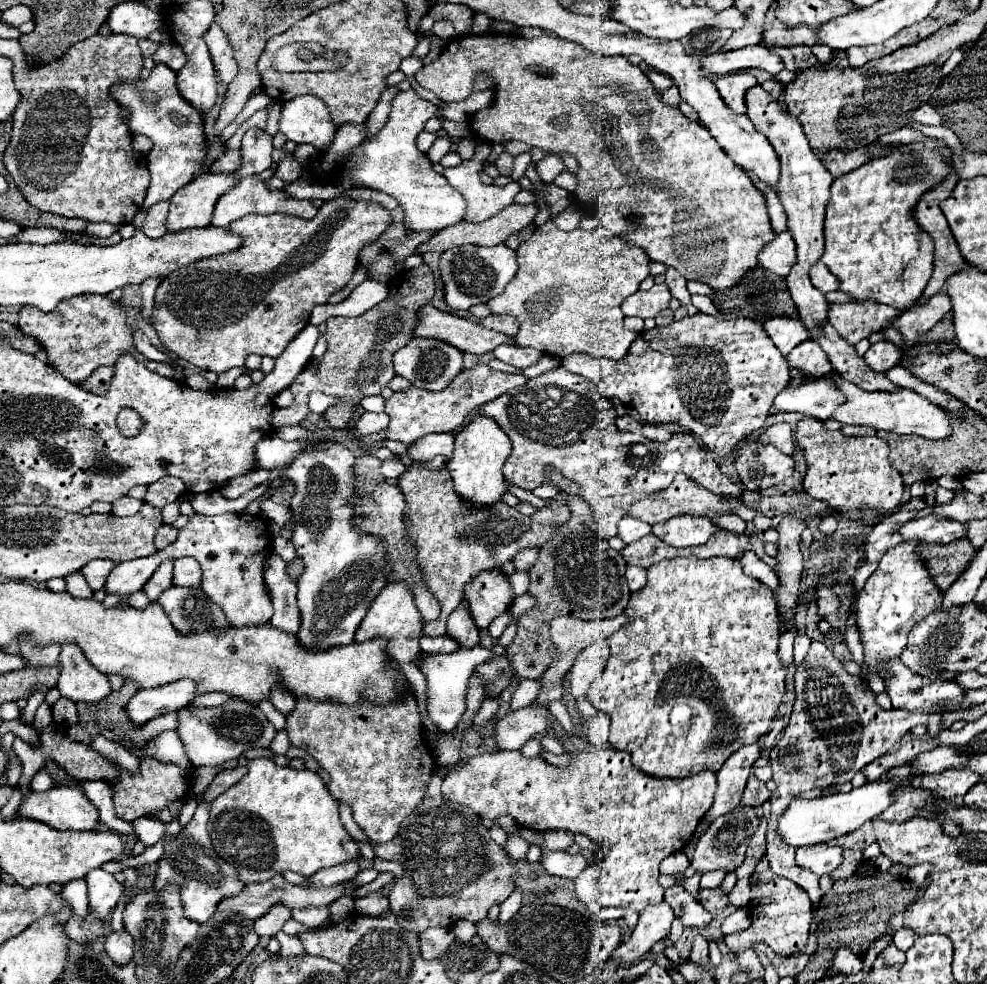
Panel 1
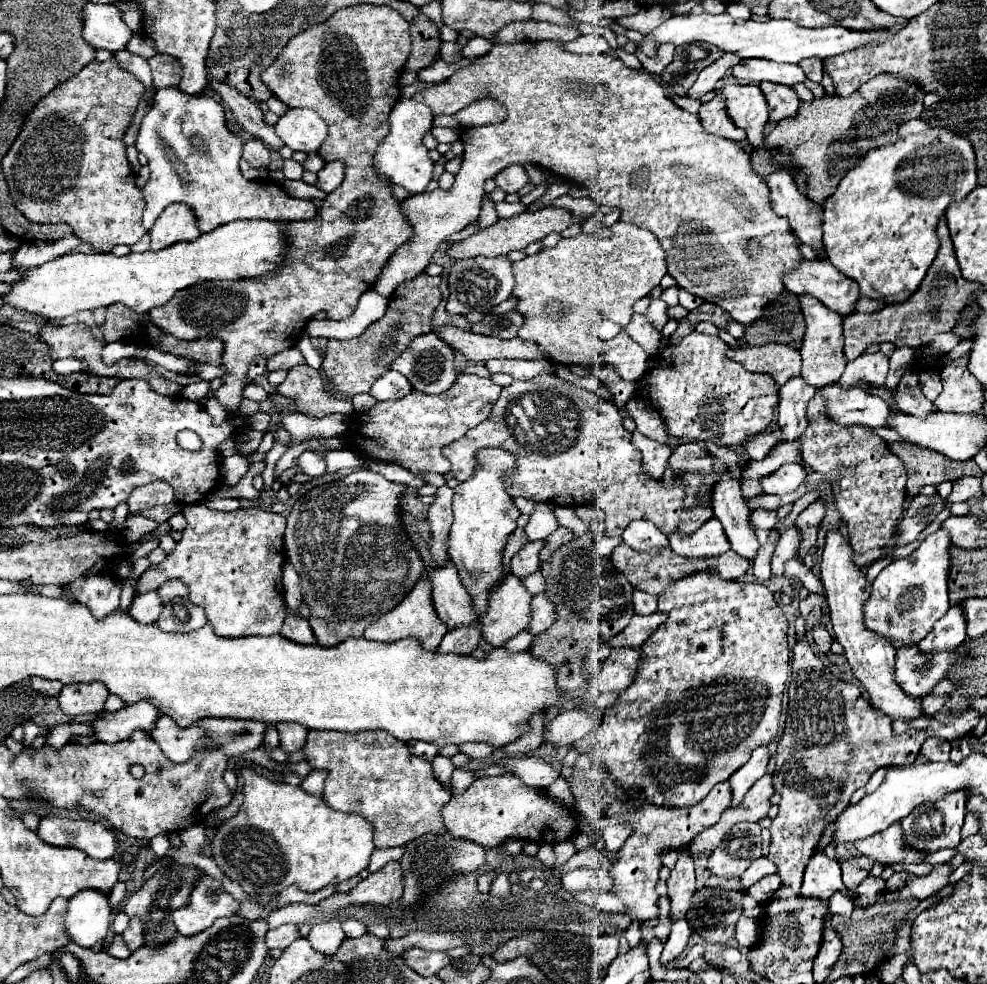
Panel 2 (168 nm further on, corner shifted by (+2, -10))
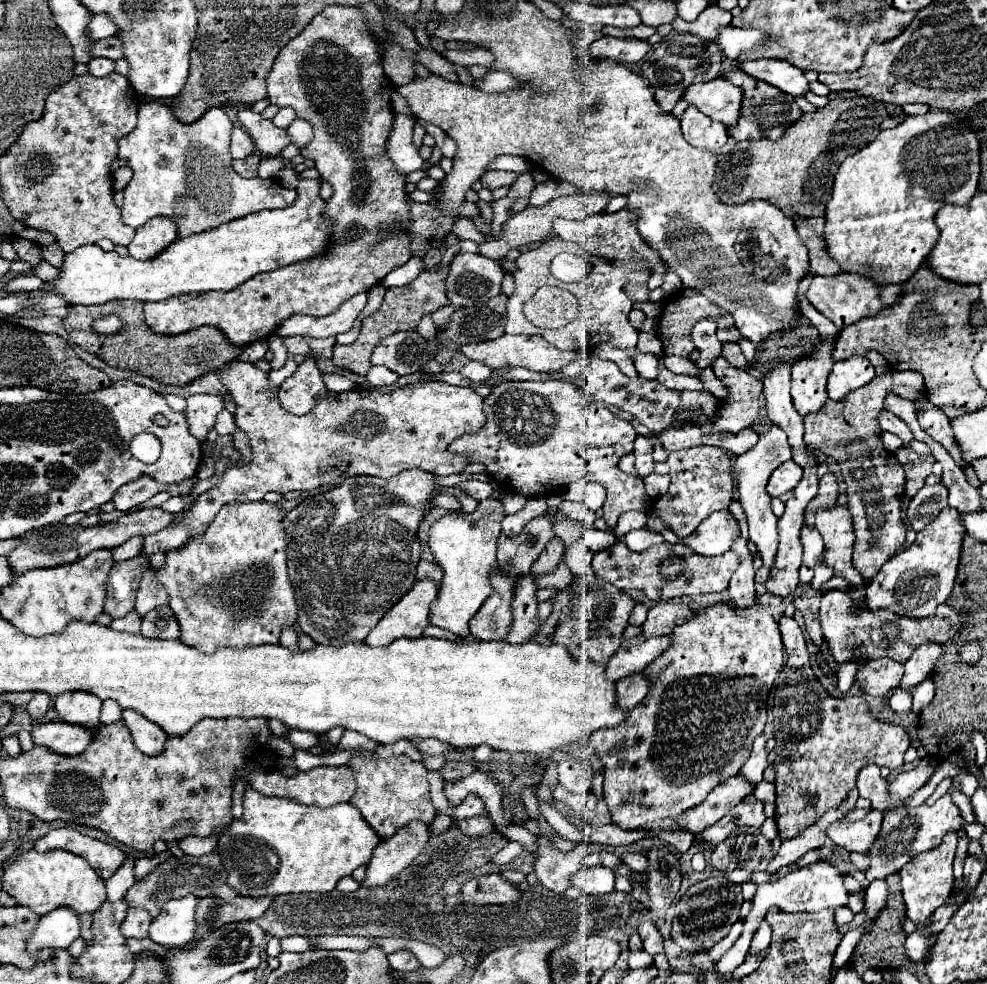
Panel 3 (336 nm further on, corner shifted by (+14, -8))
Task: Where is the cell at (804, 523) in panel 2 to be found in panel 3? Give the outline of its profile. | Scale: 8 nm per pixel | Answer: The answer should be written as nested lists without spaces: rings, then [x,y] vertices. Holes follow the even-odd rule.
[[[826,472],[820,480],[820,490],[818,494],[812,498],[812,502],[808,502],[806,506],[806,514],[804,514],[804,520],[810,528],[814,528],[814,518],[816,518],[816,512],[818,508],[824,508],[824,506],[834,506],[838,500],[838,482],[836,482],[836,476],[834,472]]]

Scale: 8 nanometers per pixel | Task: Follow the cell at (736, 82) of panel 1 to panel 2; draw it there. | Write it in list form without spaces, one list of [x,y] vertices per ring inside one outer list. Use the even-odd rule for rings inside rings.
[[[716,94],[714,100],[710,100],[708,104],[702,104],[698,116],[700,116],[706,132],[724,136],[728,140],[746,140],[744,130],[740,130],[740,128],[736,128],[736,124],[732,124],[732,118],[728,116],[728,110],[724,108],[724,96]]]

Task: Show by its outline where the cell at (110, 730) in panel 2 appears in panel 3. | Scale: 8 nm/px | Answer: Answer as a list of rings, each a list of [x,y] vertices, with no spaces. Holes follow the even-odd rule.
[[[68,722],[38,724],[32,730],[32,740],[36,746],[44,746],[62,756],[78,756],[96,738],[96,732],[88,732],[82,726],[72,726]]]

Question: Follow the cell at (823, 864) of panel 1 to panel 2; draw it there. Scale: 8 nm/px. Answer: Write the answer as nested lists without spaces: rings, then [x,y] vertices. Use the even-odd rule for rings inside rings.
[[[816,852],[806,864],[800,896],[828,900],[836,890],[846,894],[844,882],[840,878],[840,862],[828,858],[824,852]]]

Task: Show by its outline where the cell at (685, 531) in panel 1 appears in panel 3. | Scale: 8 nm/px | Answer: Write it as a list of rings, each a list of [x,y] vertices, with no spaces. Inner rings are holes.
[[[720,510],[716,514],[710,514],[696,532],[692,532],[688,538],[678,540],[676,534],[670,530],[664,530],[662,536],[666,542],[682,542],[690,546],[700,556],[720,556],[732,548],[732,542],[738,538],[740,526],[738,520],[730,510]]]

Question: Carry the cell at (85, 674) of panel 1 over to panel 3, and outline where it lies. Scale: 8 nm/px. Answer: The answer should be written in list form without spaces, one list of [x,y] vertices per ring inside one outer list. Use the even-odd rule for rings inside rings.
[[[66,692],[56,698],[56,712],[64,722],[92,730],[100,724],[100,706],[102,700],[88,692]]]

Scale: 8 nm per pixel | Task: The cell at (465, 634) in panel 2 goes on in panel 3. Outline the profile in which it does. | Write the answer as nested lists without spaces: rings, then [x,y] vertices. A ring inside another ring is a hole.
[[[500,566],[490,570],[494,592],[470,620],[470,634],[478,640],[504,640],[512,628],[512,594],[518,576],[508,576]]]

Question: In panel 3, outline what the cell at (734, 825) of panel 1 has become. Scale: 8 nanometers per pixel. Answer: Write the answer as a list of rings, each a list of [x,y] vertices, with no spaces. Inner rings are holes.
[[[738,826],[714,848],[710,862],[722,872],[732,872],[738,868],[758,872],[766,870],[772,858],[772,842],[760,832],[760,828]]]

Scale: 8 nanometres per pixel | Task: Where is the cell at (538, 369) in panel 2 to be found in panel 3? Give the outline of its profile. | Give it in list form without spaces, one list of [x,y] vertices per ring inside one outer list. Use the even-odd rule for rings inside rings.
[[[468,362],[466,366],[460,368],[460,374],[462,374],[462,378],[468,378],[472,382],[484,382],[490,378],[492,370],[488,366],[482,366],[480,362]]]

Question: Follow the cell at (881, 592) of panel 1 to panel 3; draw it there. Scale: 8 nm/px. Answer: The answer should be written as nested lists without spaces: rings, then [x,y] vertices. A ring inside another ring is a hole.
[[[944,508],[924,530],[918,532],[912,546],[892,556],[892,560],[882,566],[874,580],[870,580],[870,584],[866,586],[866,602],[870,610],[892,610],[900,616],[910,618],[932,616],[934,610],[952,594],[964,536],[966,530],[960,522],[960,512]]]

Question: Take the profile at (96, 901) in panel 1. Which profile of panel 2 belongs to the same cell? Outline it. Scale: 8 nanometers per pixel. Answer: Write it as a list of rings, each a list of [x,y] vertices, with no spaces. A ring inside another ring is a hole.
[[[86,888],[68,902],[64,926],[72,942],[92,948],[106,938],[112,918],[114,910],[110,906],[110,894]]]

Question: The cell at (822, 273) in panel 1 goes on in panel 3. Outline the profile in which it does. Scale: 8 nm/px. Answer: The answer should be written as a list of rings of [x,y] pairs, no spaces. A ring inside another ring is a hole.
[[[838,274],[834,278],[814,276],[806,298],[818,312],[822,312],[826,318],[830,318],[840,330],[844,326],[856,324],[860,318],[876,316],[876,314],[880,314],[880,310],[886,308],[880,300],[880,288],[876,286],[876,282],[868,282],[868,278],[862,278],[860,274]]]

